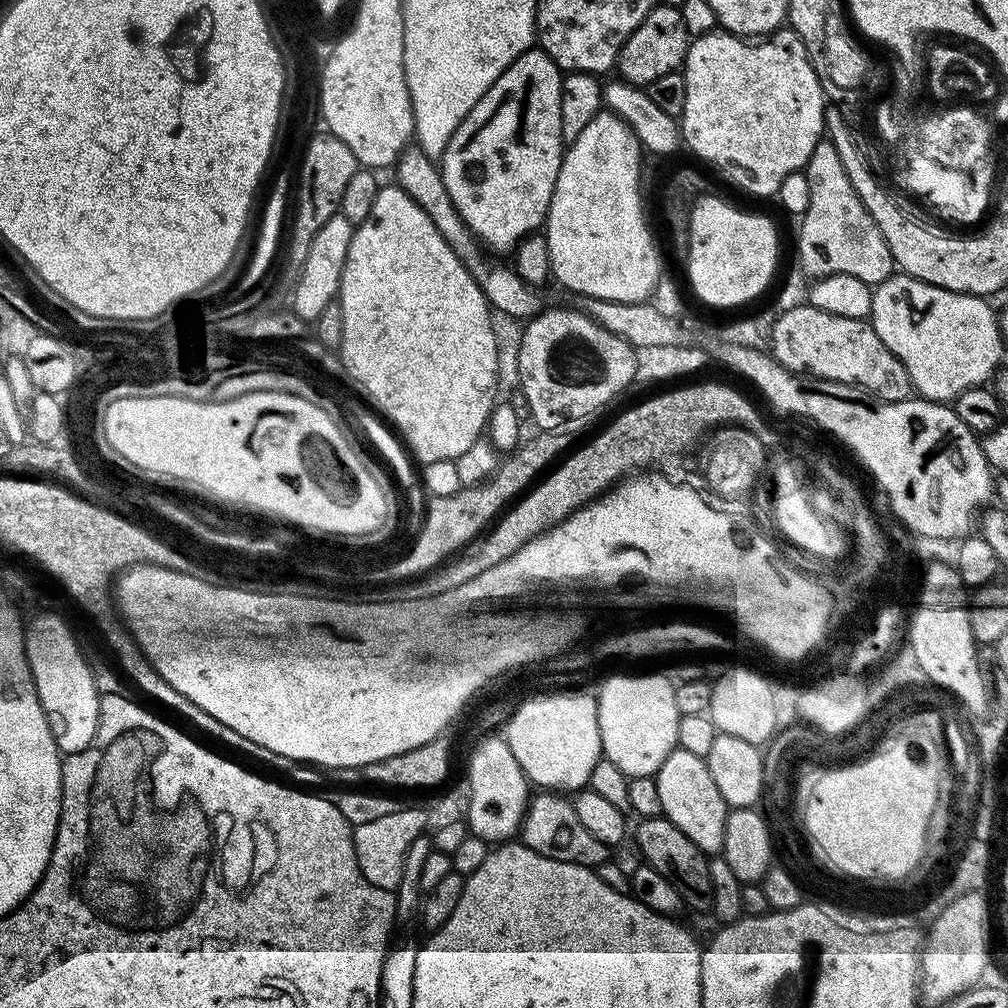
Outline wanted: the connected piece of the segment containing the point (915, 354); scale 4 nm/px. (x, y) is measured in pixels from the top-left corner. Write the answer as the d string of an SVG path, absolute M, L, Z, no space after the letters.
M895 272L886 282L872 288L872 329L882 338L886 350L906 366L913 389L923 399L941 402L955 401L967 388L987 385L1001 367L1006 342L1000 333L997 309L991 308L983 296L967 296L961 292L942 290L930 286L920 279L914 279L901 272Z

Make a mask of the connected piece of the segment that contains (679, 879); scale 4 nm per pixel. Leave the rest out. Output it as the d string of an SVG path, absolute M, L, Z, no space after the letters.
M663 814L659 816L650 816L639 821L640 825L635 825L634 836L636 832L636 844L640 847L643 863L649 864L678 894L683 898L685 905L689 909L697 908L700 912L707 913L712 906L714 898L714 888L710 886L710 870L708 869L709 857L674 822L670 822Z

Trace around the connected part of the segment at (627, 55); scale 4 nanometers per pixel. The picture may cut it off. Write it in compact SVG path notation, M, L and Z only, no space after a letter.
M657 3L655 8L646 14L642 26L626 38L626 42L620 51L618 61L618 76L630 84L646 86L654 82L654 78L662 78L662 74L670 74L677 71L683 65L690 37L686 30L686 22L682 22L682 14L679 8L671 8L664 3Z

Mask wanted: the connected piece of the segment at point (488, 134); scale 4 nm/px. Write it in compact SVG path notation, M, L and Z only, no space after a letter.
M533 46L488 87L474 110L462 118L438 167L454 210L477 240L493 253L511 253L525 236L533 235L539 229L536 227L547 221L565 151L562 73L543 48Z

